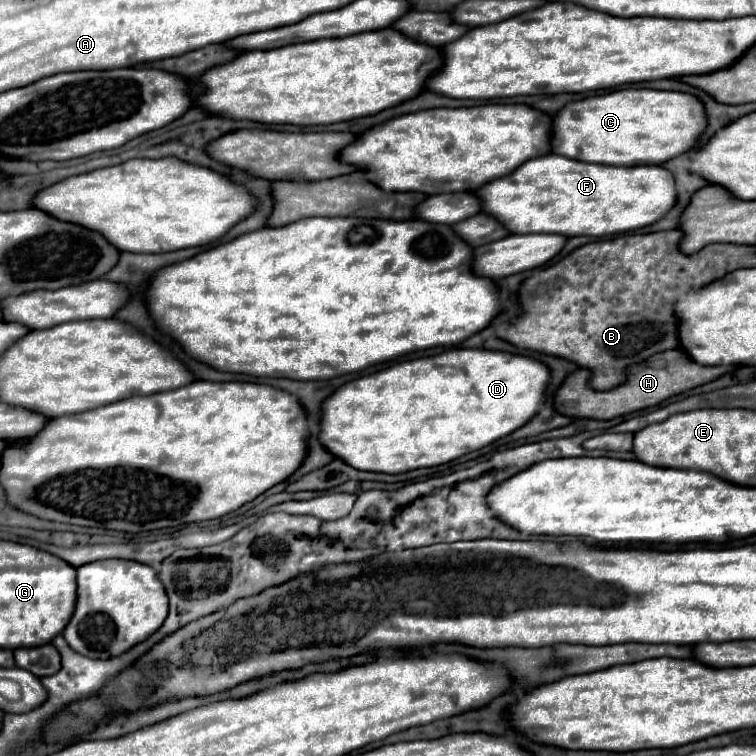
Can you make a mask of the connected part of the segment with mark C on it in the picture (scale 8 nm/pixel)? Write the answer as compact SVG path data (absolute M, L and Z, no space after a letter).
M619 89L569 101L553 115L551 147L555 155L603 165L659 165L685 153L705 131L707 119L697 97L679 91Z

